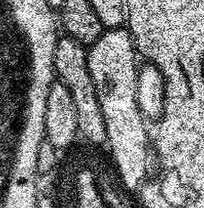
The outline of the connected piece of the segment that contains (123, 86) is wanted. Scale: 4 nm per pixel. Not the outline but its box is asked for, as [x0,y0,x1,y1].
[88,28,154,191]

